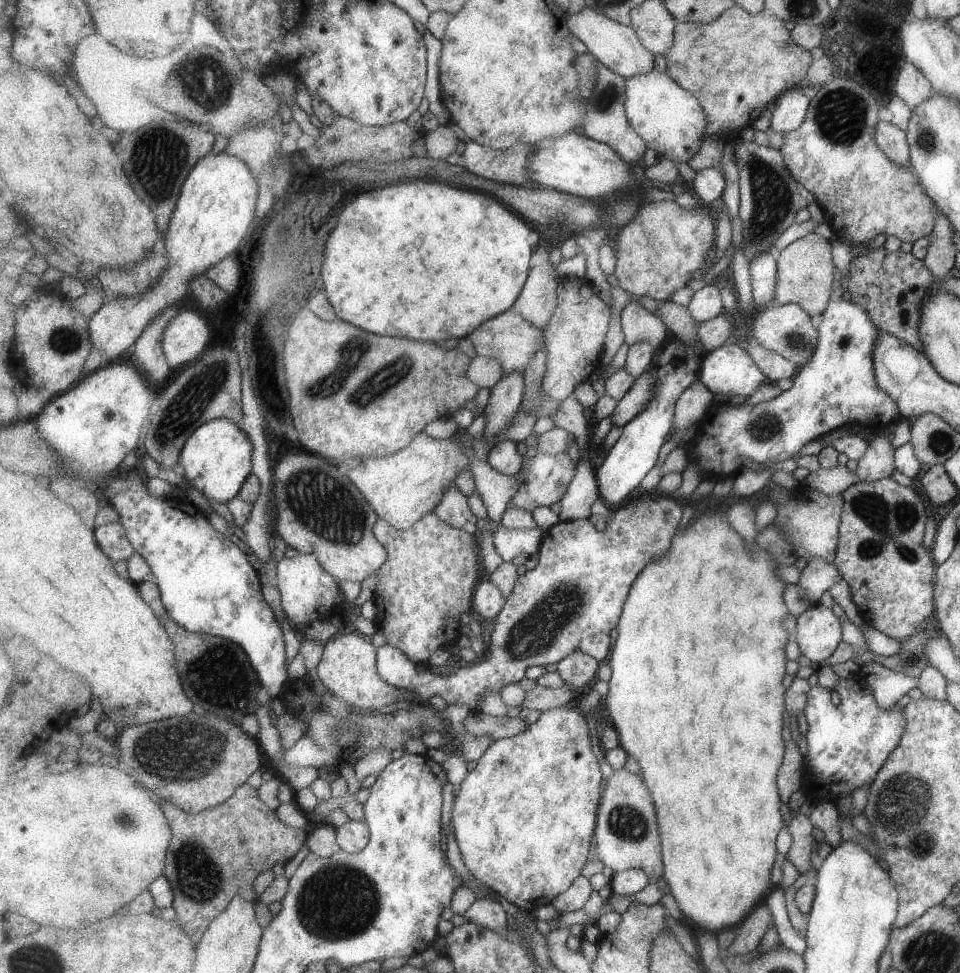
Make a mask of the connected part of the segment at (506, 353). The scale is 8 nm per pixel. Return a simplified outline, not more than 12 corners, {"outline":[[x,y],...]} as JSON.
{"outline":[[513,308],[470,334],[505,375],[525,372],[543,331]]}

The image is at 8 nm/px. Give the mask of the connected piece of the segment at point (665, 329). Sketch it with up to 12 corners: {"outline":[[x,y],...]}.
{"outline":[[639,301],[624,306],[620,322],[630,346],[660,349],[674,336]]}

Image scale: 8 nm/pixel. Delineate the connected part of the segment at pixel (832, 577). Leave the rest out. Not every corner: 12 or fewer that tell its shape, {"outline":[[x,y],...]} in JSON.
{"outline":[[807,560],[796,585],[817,604],[839,582],[832,562]]}

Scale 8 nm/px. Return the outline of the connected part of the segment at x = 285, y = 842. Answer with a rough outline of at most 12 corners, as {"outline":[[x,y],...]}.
{"outline":[[242,784],[172,825],[165,876],[196,945],[310,829],[287,826]]}

